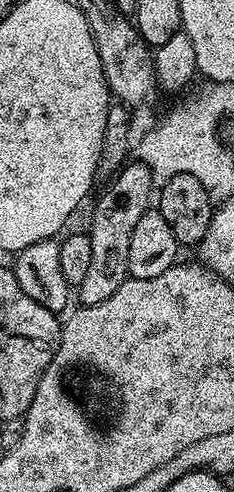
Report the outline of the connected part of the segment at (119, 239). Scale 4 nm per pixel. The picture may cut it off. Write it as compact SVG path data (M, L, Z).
M141 162L133 163L123 164L113 179L107 183L111 184L103 190L102 197L94 204L94 217L90 220L90 228L88 227L88 235L92 242L92 263L84 282L76 285L76 300L79 305L95 304L104 302L104 298L112 298L112 294L116 294L116 290L120 290L120 286L128 279L128 238L132 238L136 222L140 222L140 218L144 218L144 214L151 207L152 189L155 187L149 168Z

